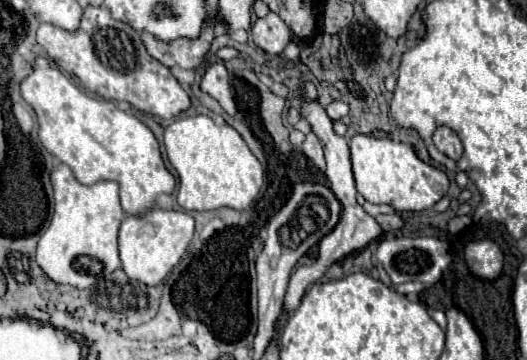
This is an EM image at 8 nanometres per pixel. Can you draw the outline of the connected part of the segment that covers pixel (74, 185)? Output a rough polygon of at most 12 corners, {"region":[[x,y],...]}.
{"region":[[53,169],[37,263],[87,289],[121,267],[115,181]]}

